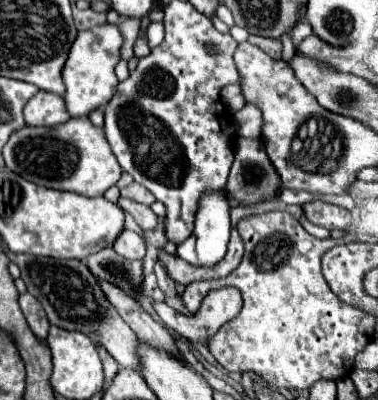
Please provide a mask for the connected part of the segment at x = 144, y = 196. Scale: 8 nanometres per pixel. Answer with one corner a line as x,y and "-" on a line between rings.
132,182
132,184
124,186
124,188
120,188
120,194
122,194
124,198
132,198
132,200
142,202
142,204
146,204
146,206
150,206
150,204
156,200
156,198
154,198
144,186
140,186
138,182

